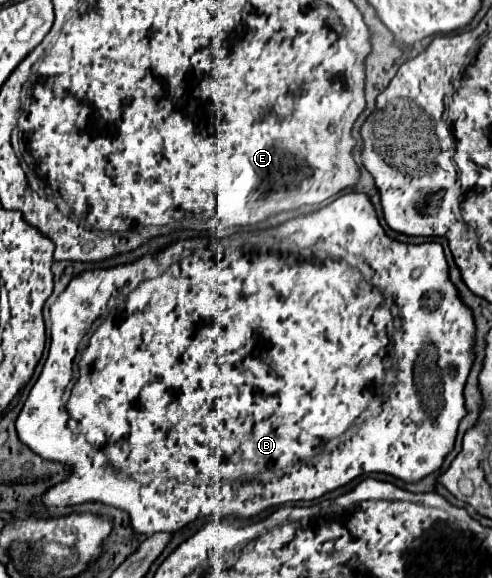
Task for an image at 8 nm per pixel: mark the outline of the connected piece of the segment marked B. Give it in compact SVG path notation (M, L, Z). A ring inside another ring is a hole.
M348 192L348 194L342 194L342 196L338 196L338 198L336 198L336 200L334 200L334 202L330 202L330 204L328 204L328 206L326 206L326 208L322 208L322 210L318 210L318 212L314 212L314 214L312 214L312 213L311 213L311 214L308 214L308 215L304 215L304 216L299 216L299 217L296 217L296 218L294 218L294 219L291 219L291 220L289 220L289 221L287 221L287 222L285 222L285 223L284 223L284 224L281 224L281 225L280 225L280 226L277 226L277 227L273 227L273 228L270 228L270 229L268 229L268 230L267 230L267 231L272 231L272 235L271 235L271 236L268 236L268 237L267 237L267 238L264 238L264 239L263 239L263 241L262 241L262 242L258 242L258 238L252 238L252 244L240 244L240 246L228 246L228 248L222 248L222 250L224 250L224 256L222 256L222 258L218 258L218 254L216 254L216 252L214 252L214 250L210 250L210 248L204 248L204 247L205 247L205 246L206 246L206 247L207 247L207 246L208 246L208 239L206 239L206 242L205 242L205 239L201 239L201 238L192 238L192 240L180 240L180 242L176 242L176 244L171 244L171 245L168 245L168 246L167 246L167 247L165 247L165 248L163 248L163 249L162 249L162 250L160 250L160 251L159 251L159 252L157 252L157 253L154 253L154 254L149 254L149 255L145 255L145 256L143 256L143 257L142 257L142 258L140 258L140 260L137 260L137 261L135 261L135 262L132 262L132 263L128 263L128 266L116 266L116 268L110 268L110 270L96 270L96 272L84 272L84 276L76 276L76 277L74 277L74 278L73 278L73 279L72 279L72 280L71 280L71 282L70 282L70 284L68 284L68 286L67 286L67 288L66 288L66 289L65 289L65 290L64 290L64 292L62 292L62 293L61 293L61 294L60 294L60 295L59 295L59 296L58 296L58 298L57 298L57 300L55 300L55 302L54 302L54 303L53 303L53 304L52 304L52 306L51 306L51 308L50 308L50 317L51 317L51 320L52 320L52 326L51 326L51 328L50 328L50 330L51 330L51 344L50 344L50 348L49 348L49 353L48 353L48 357L47 357L47 359L46 359L46 362L45 362L45 364L44 364L44 367L43 367L43 370L42 370L42 372L41 372L41 374L40 374L40 376L39 376L39 378L38 378L38 380L37 380L37 381L36 381L36 383L35 383L35 384L34 384L34 386L33 386L33 388L32 388L32 390L30 390L30 396L28 396L28 398L27 398L27 400L26 400L26 402L25 402L25 403L24 403L24 406L23 406L23 408L22 408L22 410L21 410L21 412L20 412L20 413L19 413L19 414L18 414L18 420L16 420L16 430L18 430L18 436L20 436L20 440L22 440L22 442L24 442L24 444L26 444L26 446L30 446L30 448L32 448L32 450L34 450L34 452L36 452L36 454L40 454L40 456L42 456L42 458L44 458L44 459L45 459L45 460L50 460L50 461L55 461L55 462L58 462L58 463L62 463L62 464L65 464L65 465L67 465L67 466L69 466L69 467L71 467L71 474L70 474L70 475L69 475L69 476L68 476L68 480L66 480L66 482L61 482L61 483L60 483L60 484L57 484L57 485L55 485L55 486L53 486L53 487L52 487L52 488L50 488L50 489L49 489L49 490L48 490L48 491L47 491L47 492L46 492L46 494L44 494L44 498L42 498L42 502L44 502L44 504L46 504L46 506L74 506L74 504L82 504L82 502L102 502L102 504L108 504L108 506L116 506L116 508L122 508L122 510L126 510L126 512L128 512L128 514L130 514L130 522L132 522L132 528L134 528L134 532L136 532L136 534L154 534L154 532L178 532L178 530L180 530L180 528L184 528L184 526L186 526L186 524L190 524L190 522L194 522L194 520L196 520L196 518L202 518L202 516L230 516L230 514L236 514L236 516L244 516L244 518L248 518L248 516L256 516L256 514L260 514L260 512L262 512L262 510L266 510L266 508L270 508L270 506L280 506L280 504L286 504L286 502L300 502L300 500L316 500L316 498L320 498L320 496L324 496L324 494L326 494L326 492L332 492L332 490L336 490L336 488L338 488L338 486L344 486L344 484L348 484L348 482L352 482L352 480L354 480L354 478L358 478L358 476L362 476L362 474L370 474L370 472L384 472L384 474L390 474L390 476L394 476L394 478L400 478L400 480L404 480L404 482L416 482L416 480L421 480L421 479L423 479L423 478L424 478L424 477L426 477L426 476L428 476L428 474L432 474L432 472L436 472L436 470L438 470L438 468L440 468L440 466L442 466L442 460L444 460L444 456L446 456L446 454L448 454L448 452L450 452L450 450L452 450L452 446L454 446L454 440L456 440L456 430L458 430L458 424L460 424L460 420L462 420L462 418L464 418L464 414L466 414L466 408L464 408L464 396L462 396L462 390L464 390L464 382L466 382L466 378L468 378L468 372L470 372L470 368L472 368L472 360L474 360L474 354L472 354L472 346L474 346L474 332L476 332L476 328L474 328L474 318L472 318L472 312L470 312L470 310L468 310L468 308L466 308L466 306L464 306L464 304L462 304L462 300L460 300L460 298L458 298L458 292L456 292L456 288L454 288L454 286L452 286L452 282L450 282L450 280L448 280L448 264L446 264L446 258L444 258L444 250L442 250L442 246L440 246L440 244L438 244L438 242L426 242L426 244L402 244L402 242L394 242L394 240L392 240L392 238L388 238L388 236L386 236L386 234L384 234L384 230L382 230L382 226L380 226L380 222L378 222L378 216L376 216L376 212L374 212L374 206L372 206L372 202L370 202L370 200L368 200L368 196L366 196L366 194L358 194L358 192ZM352 266L354 266L354 267L357 267L357 268L358 268L358 269L359 269L359 271L360 271L360 272L361 272L361 273L370 273L370 272L371 272L371 273L372 273L372 277L371 277L371 280L370 280L370 281L369 281L369 284L368 284L368 282L366 282L366 280L364 280L364 278L362 278L362 274L360 274L360 272L358 272L358 270L356 270L356 268L352 268ZM376 288L379 288L379 289L380 289L380 290L382 290L382 292L383 292L383 294L384 294L384 295L385 295L385 296L386 296L386 297L394 297L394 305L393 305L393 306L392 306L392 307L391 307L391 311L392 311L392 313L393 313L393 315L394 315L394 316L395 316L395 317L394 317L394 318L395 318L395 319L396 319L396 327L395 327L395 331L394 331L394 332L393 332L393 333L390 333L390 332L392 332L392 330L394 330L394 322L392 322L392 314L390 314L390 310L386 310L386 308L384 308L384 296L382 296L382 294L380 294L380 292L378 292L378 290L376 290ZM81 344L82 344L82 358L80 358L80 364L78 364L78 378L76 378L76 384L74 384L74 388L72 388L72 396L70 396L70 400L68 400L68 410L70 410L70 414L72 414L72 418L74 418L74 420L72 420L72 418L70 418L70 416L69 416L69 414L68 414L68 412L64 412L64 408L66 408L66 406L64 406L64 400L62 400L62 396L64 396L64 392L66 392L66 387L67 387L67 385L68 385L68 384L69 384L69 383L70 383L70 382L71 382L71 381L72 381L72 374L73 374L73 372L74 372L74 368L73 368L73 360L74 360L74 358L75 358L75 357L76 357L76 355L77 355L77 354L78 354L78 352L79 352L79 350L80 350L80 345L81 345ZM386 356L387 356L387 358L388 358L388 357L392 357L392 358L394 358L394 368L393 368L393 369L392 369L392 370L390 370L390 371L389 371L389 372L388 372L388 373L387 373L387 375L386 375L386 376L385 376L385 378L384 378L384 374L386 374L386 370L388 370L388 364L390 364L390 362L384 362L384 358L386 358ZM387 379L396 379L396 382L395 382L395 384L394 384L394 388L392 388L392 390L390 390L390 392L388 392L388 398L386 398L386 400L384 400L384 402L382 402L382 410L380 410L380 414L378 414L378 416L376 416L376 418L368 418L368 420L364 420L364 422L360 422L360 424L354 424L354 420L356 420L356 418L358 418L358 416L360 416L360 412L362 412L362 410L364 410L364 408L366 408L366 406L368 406L368 404L370 404L370 402L372 402L372 398L374 398L374 392L376 392L376 386L378 386L378 384L380 384L380 382L382 382L382 380L383 380L383 382L384 382L384 383L385 383L385 382L387 382ZM346 430L348 430L348 432L350 432L350 438L348 438L348 440L344 440L344 442L340 442L340 446L336 446L336 448L332 448L332 452L324 452L324 444L326 444L326 442L328 442L328 440L332 440L332 438L336 438L336 436L342 436L342 434L344 434L344 432L346 432Z

